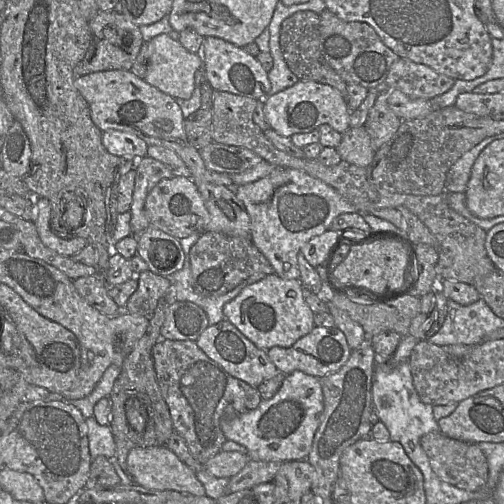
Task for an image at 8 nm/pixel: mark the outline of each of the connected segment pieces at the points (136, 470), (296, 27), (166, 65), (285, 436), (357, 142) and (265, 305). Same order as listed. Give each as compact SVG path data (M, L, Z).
M165 445L131 449L127 457L127 473L134 483L147 489L172 490L196 496L206 495L204 486L197 479L196 473Z
M313 11L295 12L281 23L279 43L283 58L289 69L299 80L315 81L337 89L347 102L347 83L332 69L320 52L320 17Z
M160 34L151 43L151 55L143 79L173 98L190 99L196 72L203 68L201 54L188 51L176 36Z
M301 371L285 376L277 393L247 413L233 415L222 421L227 440L244 446L250 460L288 462L307 459L314 435L324 411L324 397L320 378Z
M364 126L350 127L342 136L336 148L341 159L363 168L367 168L375 155L370 136Z
M276 274L247 285L240 294L223 307L224 319L230 321L258 348L267 351L272 347L291 347L315 327L314 313L303 297L299 280L282 279Z

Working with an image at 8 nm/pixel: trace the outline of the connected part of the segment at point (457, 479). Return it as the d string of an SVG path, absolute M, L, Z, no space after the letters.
M438 431L423 435L420 445L428 456L432 470L442 481L471 492L485 488L488 480L488 462L477 444L454 440Z

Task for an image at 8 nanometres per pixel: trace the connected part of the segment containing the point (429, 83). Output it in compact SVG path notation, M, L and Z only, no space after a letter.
M399 58L385 80L388 90L400 90L413 99L432 100L449 91L455 80L439 74L424 64Z

